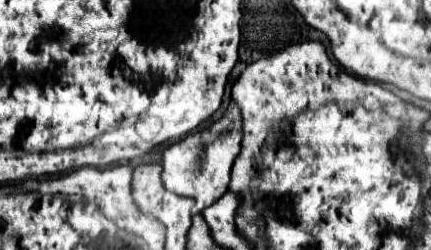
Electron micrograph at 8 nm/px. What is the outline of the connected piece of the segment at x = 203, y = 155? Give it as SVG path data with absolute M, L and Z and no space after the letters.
M230 103L220 121L212 123L206 129L190 133L184 139L174 141L164 149L162 159L164 187L182 197L194 197L196 203L192 207L192 215L204 211L204 207L212 205L226 193L230 183L230 167L240 153L240 139L242 139L240 107Z

